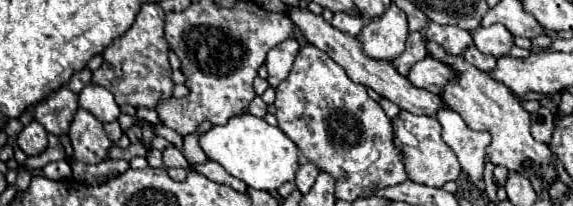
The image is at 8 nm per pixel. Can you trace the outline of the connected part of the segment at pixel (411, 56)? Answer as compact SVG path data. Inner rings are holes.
M411 32L411 34L409 34L405 52L393 62L393 66L397 68L399 74L407 76L409 70L411 70L411 66L413 66L415 62L419 62L419 60L423 60L423 58L429 56L429 52L425 52L425 44L427 44L427 40L423 38L421 32Z

